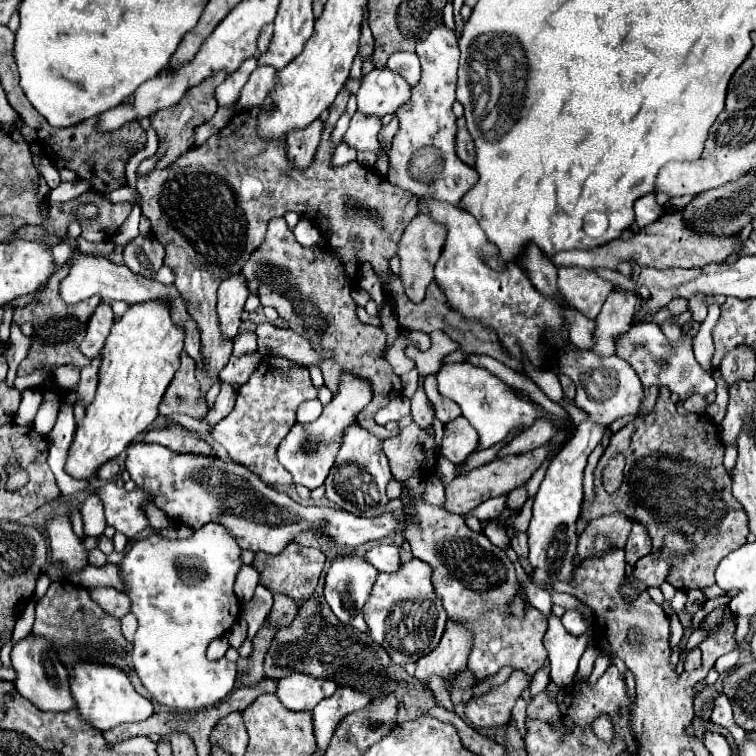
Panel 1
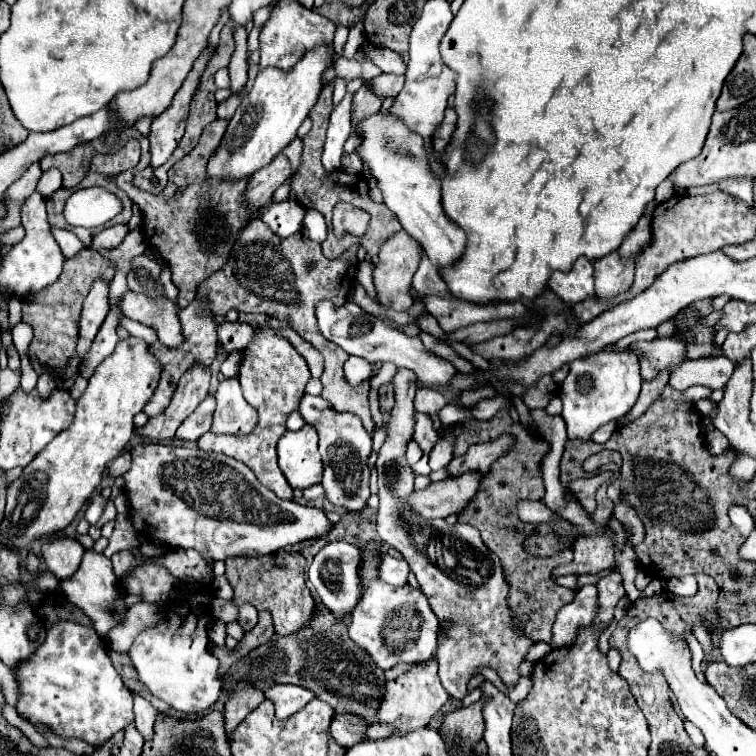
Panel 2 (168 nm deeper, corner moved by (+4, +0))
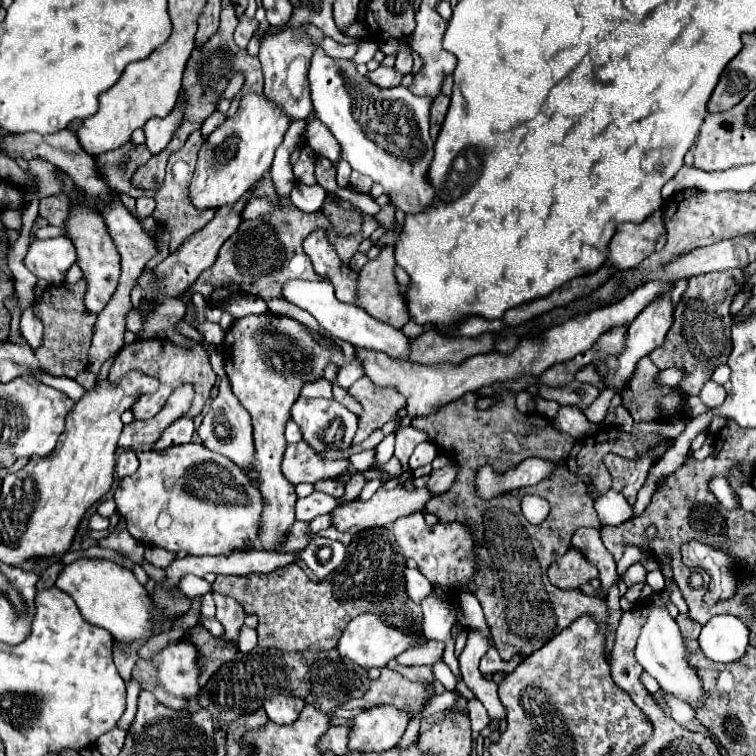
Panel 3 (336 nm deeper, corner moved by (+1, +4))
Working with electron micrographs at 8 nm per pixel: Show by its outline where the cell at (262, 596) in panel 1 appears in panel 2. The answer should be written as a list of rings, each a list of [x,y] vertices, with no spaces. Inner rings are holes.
[[[244,604],[240,606],[240,626],[244,630],[251,630],[256,625],[258,620],[258,610],[252,606],[252,604]]]

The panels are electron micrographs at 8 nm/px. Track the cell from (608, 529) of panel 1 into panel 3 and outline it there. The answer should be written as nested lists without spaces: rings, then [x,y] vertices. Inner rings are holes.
[[[569,548],[567,554],[555,560],[547,572],[551,584],[559,588],[579,588],[581,584],[599,576],[597,566],[593,566],[579,548]]]

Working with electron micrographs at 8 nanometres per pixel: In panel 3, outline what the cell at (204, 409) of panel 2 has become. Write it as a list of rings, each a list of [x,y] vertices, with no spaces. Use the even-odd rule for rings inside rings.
[[[183,416],[183,418],[175,420],[175,422],[163,432],[163,436],[161,436],[161,438],[157,440],[157,444],[155,444],[155,450],[157,450],[157,448],[159,448],[159,450],[165,450],[167,446],[175,446],[175,444],[187,444],[187,442],[191,442],[193,432],[195,432],[193,418]]]

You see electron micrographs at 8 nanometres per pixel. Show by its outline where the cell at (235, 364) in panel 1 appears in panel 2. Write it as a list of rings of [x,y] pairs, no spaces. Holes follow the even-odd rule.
[[[236,378],[220,382],[216,394],[216,410],[212,416],[212,434],[232,434],[246,436],[256,426],[256,410],[244,400],[240,384]]]

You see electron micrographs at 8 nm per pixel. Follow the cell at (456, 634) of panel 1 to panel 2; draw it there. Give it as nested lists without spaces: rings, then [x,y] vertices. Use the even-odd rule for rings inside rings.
[[[428,662],[426,666],[414,664],[404,676],[398,680],[384,684],[384,696],[380,698],[378,710],[376,710],[376,722],[378,724],[392,724],[392,734],[408,734],[412,730],[424,728],[430,718],[440,712],[440,708],[448,702],[448,692],[444,690],[440,678],[438,678],[438,664]]]

